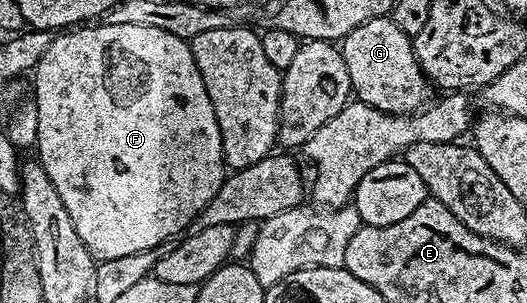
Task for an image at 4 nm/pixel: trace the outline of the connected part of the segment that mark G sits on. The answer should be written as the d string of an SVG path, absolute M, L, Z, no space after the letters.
M391 16L366 19L338 45L355 100L383 113L415 113L429 104L430 82L416 59L412 38L394 27Z

